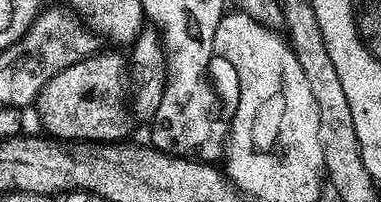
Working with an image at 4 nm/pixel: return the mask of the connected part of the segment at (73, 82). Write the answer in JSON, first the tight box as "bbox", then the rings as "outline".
{"bbox":[34,51,129,144],"outline":[[[101,51],[99,54],[87,56],[82,62],[74,62],[74,66],[66,66],[66,70],[62,70],[62,74],[54,74],[54,78],[50,78],[50,82],[46,82],[46,86],[42,86],[42,90],[35,98],[34,109],[36,108],[36,116],[40,119],[40,124],[45,133],[49,137],[57,140],[67,140],[69,142],[91,142],[93,144],[111,144],[113,142],[124,142],[129,139],[128,136],[128,108],[124,105],[124,68],[126,72],[126,64],[119,60],[112,52]]]}

